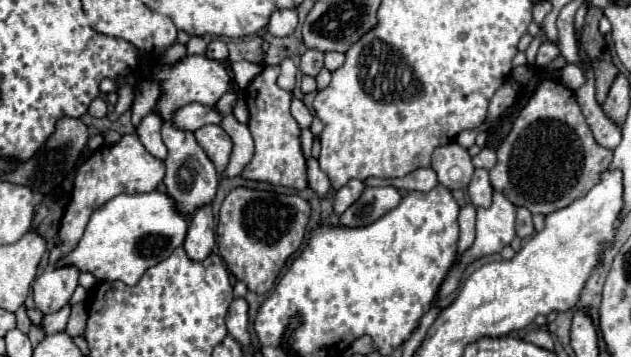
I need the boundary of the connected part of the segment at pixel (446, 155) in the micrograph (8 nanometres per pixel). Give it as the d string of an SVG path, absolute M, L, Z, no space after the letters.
M457 142L435 148L431 168L437 172L439 182L443 186L447 186L449 190L467 188L467 184L475 172L475 168L471 164L471 156Z

